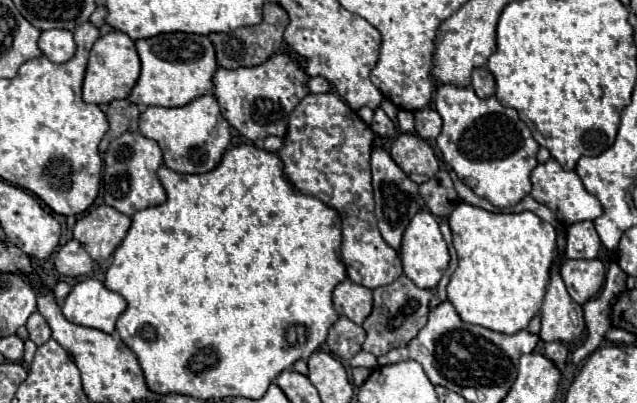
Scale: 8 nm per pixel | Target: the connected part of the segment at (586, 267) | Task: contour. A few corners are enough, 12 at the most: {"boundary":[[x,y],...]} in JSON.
{"boundary":[[565,260],[561,278],[583,304],[601,292],[601,260]]}

